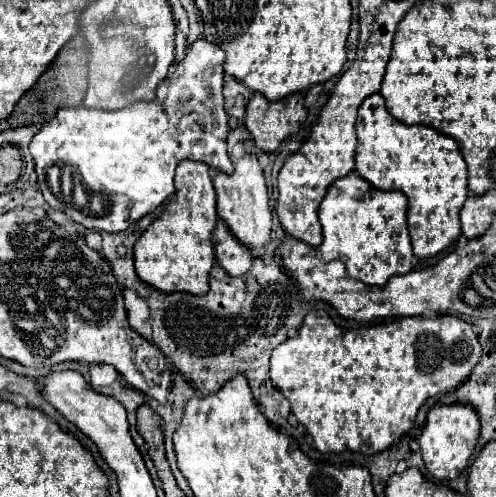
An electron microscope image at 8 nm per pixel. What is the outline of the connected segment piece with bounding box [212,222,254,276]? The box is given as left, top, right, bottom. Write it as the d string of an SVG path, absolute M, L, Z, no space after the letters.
M218 222L214 232L212 232L212 244L216 252L216 262L226 270L230 276L242 276L244 272L250 270L254 258L250 250L244 250L232 234L228 234L228 226L224 222Z

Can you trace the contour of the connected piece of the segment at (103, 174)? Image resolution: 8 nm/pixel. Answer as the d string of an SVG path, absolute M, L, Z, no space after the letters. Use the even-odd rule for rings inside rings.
M200 38L190 46L184 60L178 62L174 74L170 74L160 82L154 100L132 102L120 110L98 110L98 108L84 108L84 106L60 108L56 116L48 124L44 124L42 130L30 142L30 152L38 172L38 184L46 202L56 210L66 212L74 222L90 230L98 230L98 232L104 230L116 234L132 226L144 214L156 210L168 196L176 192L174 170L180 160L186 158L200 160L214 170L232 174L234 164L226 150L228 114L224 112L224 96L222 96L222 86L224 86L222 62L224 62L224 52L216 44L210 44L204 38ZM54 164L60 166L68 164L74 168L74 172L78 172L88 192L88 212L56 200L50 188L46 188L44 174Z

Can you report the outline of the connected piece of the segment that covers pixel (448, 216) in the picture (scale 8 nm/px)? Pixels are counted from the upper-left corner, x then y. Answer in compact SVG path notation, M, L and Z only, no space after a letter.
M372 94L362 102L356 120L356 134L356 172L372 186L380 190L398 190L408 198L408 230L414 256L430 258L452 246L460 236L460 208L468 198L468 166L454 138L448 138L446 134L432 130L430 126L406 126L398 122L386 110L384 98L380 94Z

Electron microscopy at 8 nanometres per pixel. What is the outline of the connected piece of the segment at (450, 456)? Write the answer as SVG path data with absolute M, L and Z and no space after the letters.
M464 404L434 406L428 412L426 424L420 434L420 452L422 452L428 472L440 480L444 478L450 480L450 478L460 476L460 472L470 462L470 456L478 442L478 434L480 434L480 420L472 406L464 406Z

